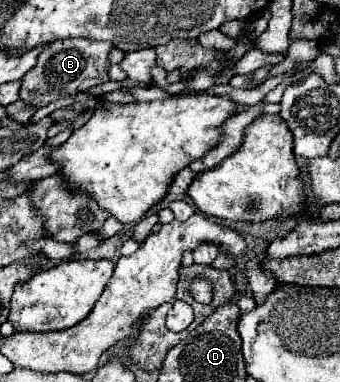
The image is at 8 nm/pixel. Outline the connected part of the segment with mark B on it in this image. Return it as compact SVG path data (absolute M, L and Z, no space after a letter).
M62 39L54 41L50 47L46 47L40 57L36 67L26 73L22 79L22 89L20 89L20 99L24 105L32 109L46 107L64 95L74 95L74 93L86 93L90 87L102 85L108 79L108 55L112 51L112 45L108 41L94 41L94 39Z

